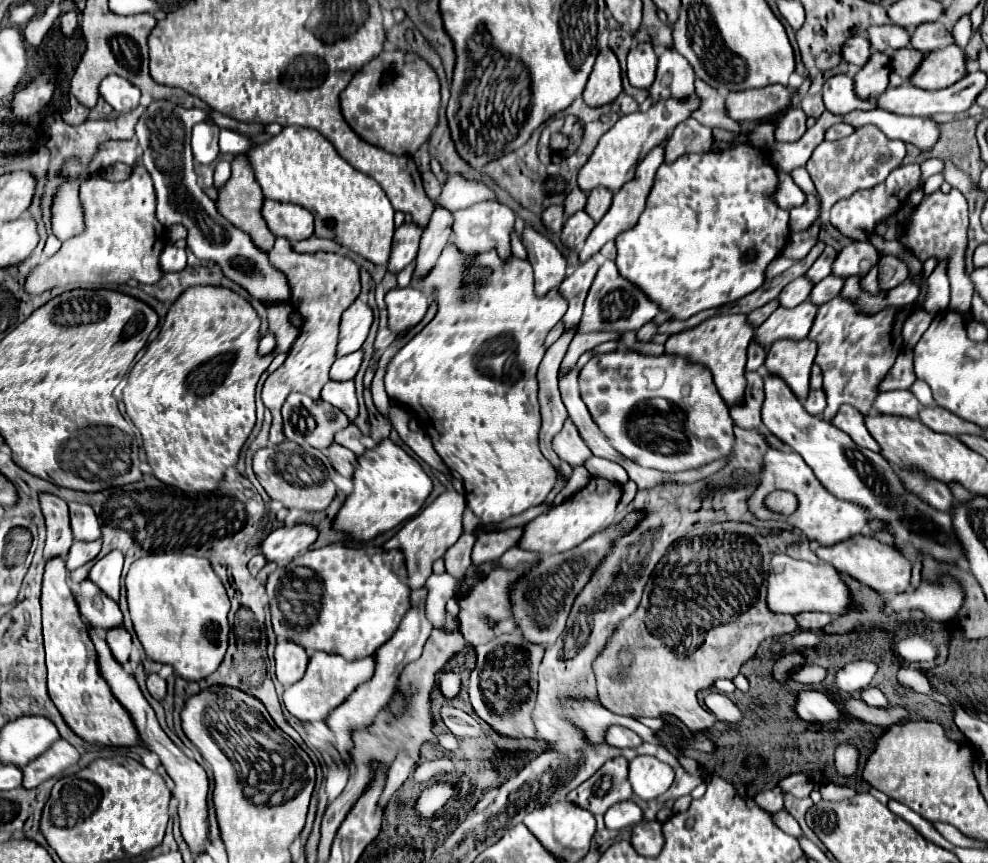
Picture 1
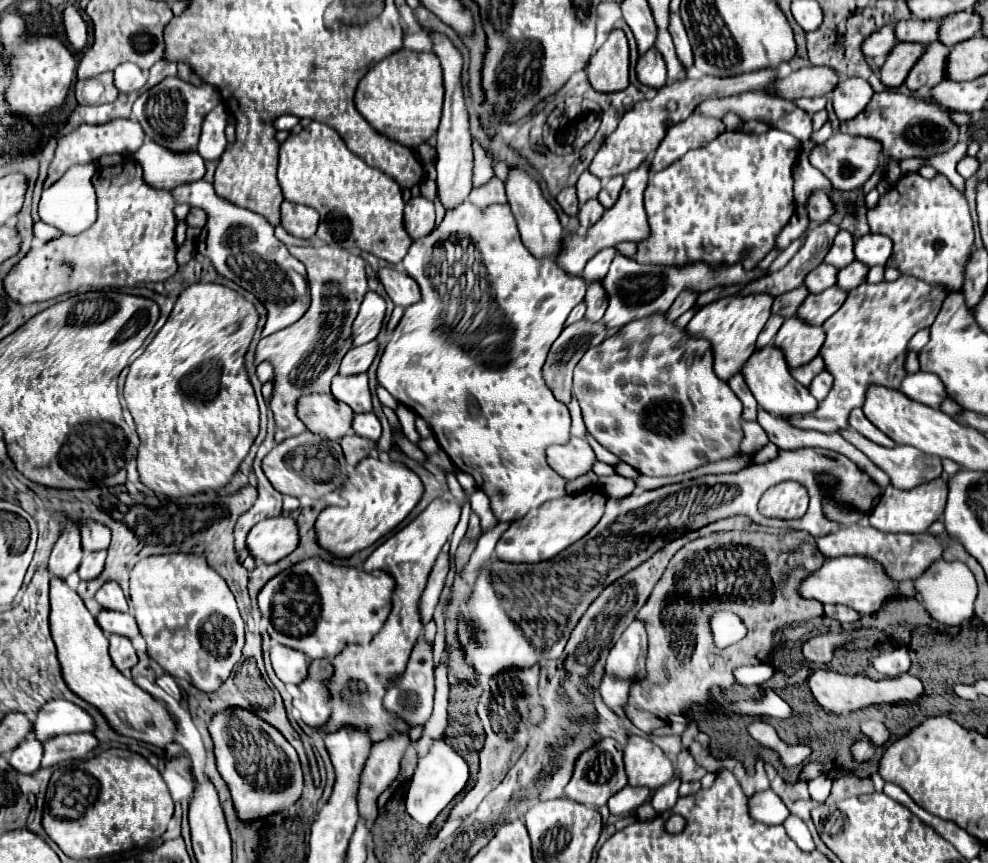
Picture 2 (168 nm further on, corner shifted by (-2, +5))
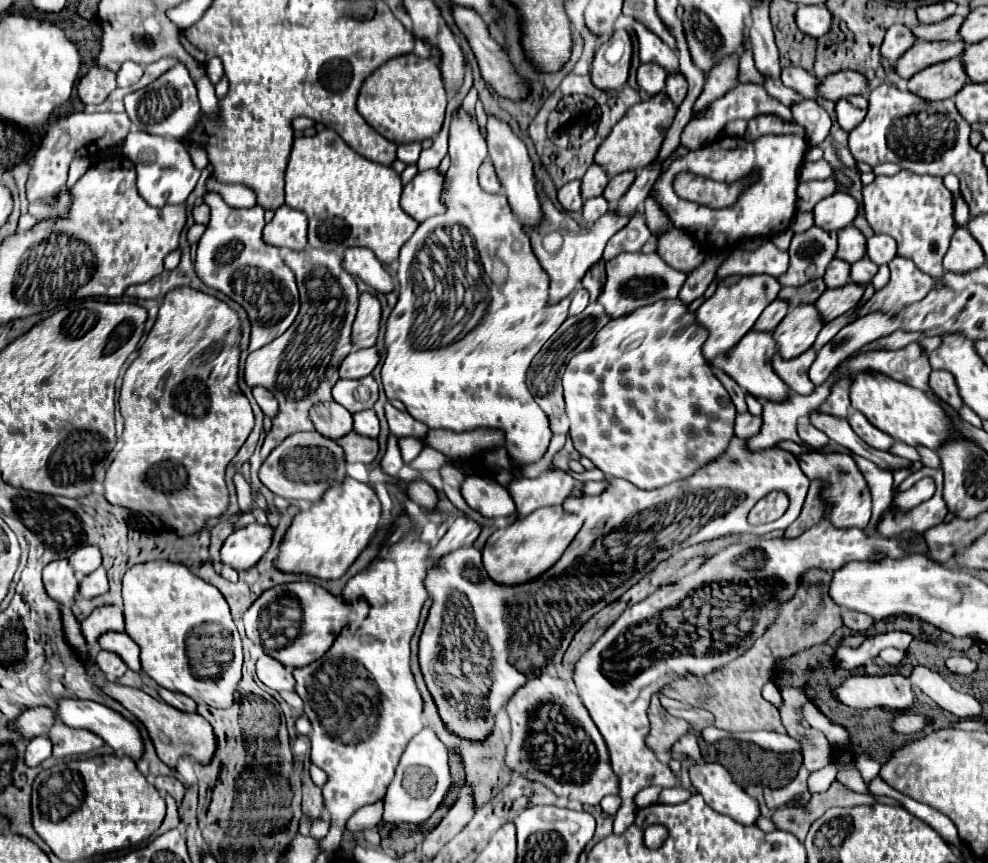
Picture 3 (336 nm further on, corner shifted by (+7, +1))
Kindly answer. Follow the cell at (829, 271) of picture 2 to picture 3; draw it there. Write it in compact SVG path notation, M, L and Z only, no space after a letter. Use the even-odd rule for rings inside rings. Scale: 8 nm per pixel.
M834 258L824 274L824 282L828 288L836 288L836 286L844 286L848 282L848 270L850 270L850 264L840 260L840 258Z

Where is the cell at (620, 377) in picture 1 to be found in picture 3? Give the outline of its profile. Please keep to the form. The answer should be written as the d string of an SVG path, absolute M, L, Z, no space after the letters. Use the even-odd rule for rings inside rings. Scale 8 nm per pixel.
M678 298L640 306L640 310L624 314L624 318L610 320L596 334L592 346L568 362L562 376L574 448L608 478L624 478L642 490L654 490L688 478L700 466L722 454L734 436L736 408L702 354L706 336L706 330Z

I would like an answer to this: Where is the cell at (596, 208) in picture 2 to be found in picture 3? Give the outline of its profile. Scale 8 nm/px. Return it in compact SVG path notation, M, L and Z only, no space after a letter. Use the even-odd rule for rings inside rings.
M596 196L596 198L590 198L584 202L584 208L582 208L582 214L584 214L584 220L588 224L594 224L600 216L604 216L608 212L610 204L606 202L604 196Z

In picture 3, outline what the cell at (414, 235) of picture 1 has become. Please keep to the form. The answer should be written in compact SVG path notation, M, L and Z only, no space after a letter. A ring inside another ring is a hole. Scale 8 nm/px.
M438 168L418 172L404 186L402 200L400 200L402 210L418 222L424 222L430 216L442 214L446 210L442 200L444 184L446 184L446 174L442 174Z

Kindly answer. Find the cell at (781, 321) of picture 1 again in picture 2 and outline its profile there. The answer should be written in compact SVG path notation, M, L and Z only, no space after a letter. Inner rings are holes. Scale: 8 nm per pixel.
M831 286L821 294L809 294L797 308L795 316L805 322L811 322L813 326L821 326L831 314L837 312L837 308L841 308L845 296L847 294L843 290L837 290L835 286Z

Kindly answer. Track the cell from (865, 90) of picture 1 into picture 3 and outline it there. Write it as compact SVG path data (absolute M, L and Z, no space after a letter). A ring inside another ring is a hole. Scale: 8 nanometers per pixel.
M918 40L898 62L896 72L902 78L912 78L916 72L924 70L926 66L944 62L948 58L962 58L966 44L962 40L954 42L926 42Z

